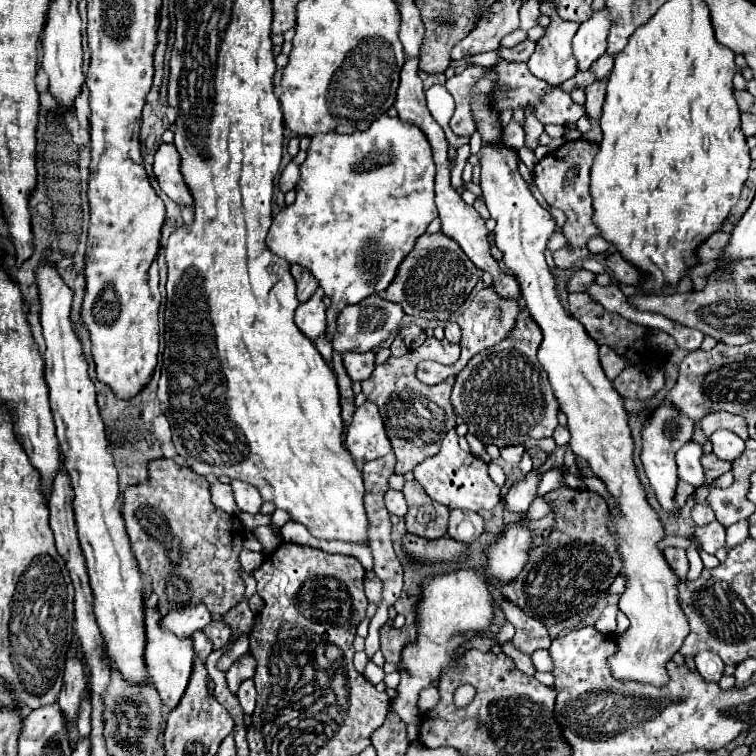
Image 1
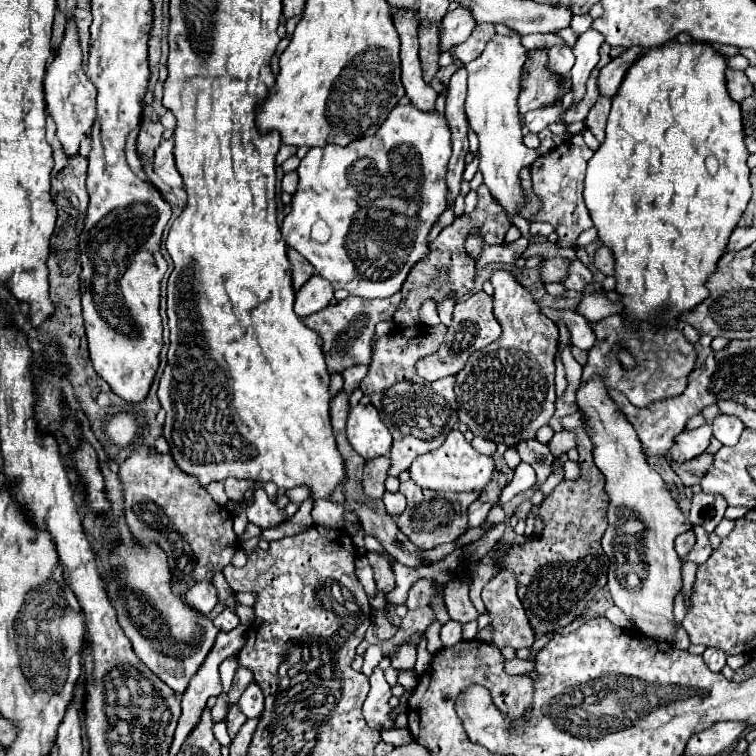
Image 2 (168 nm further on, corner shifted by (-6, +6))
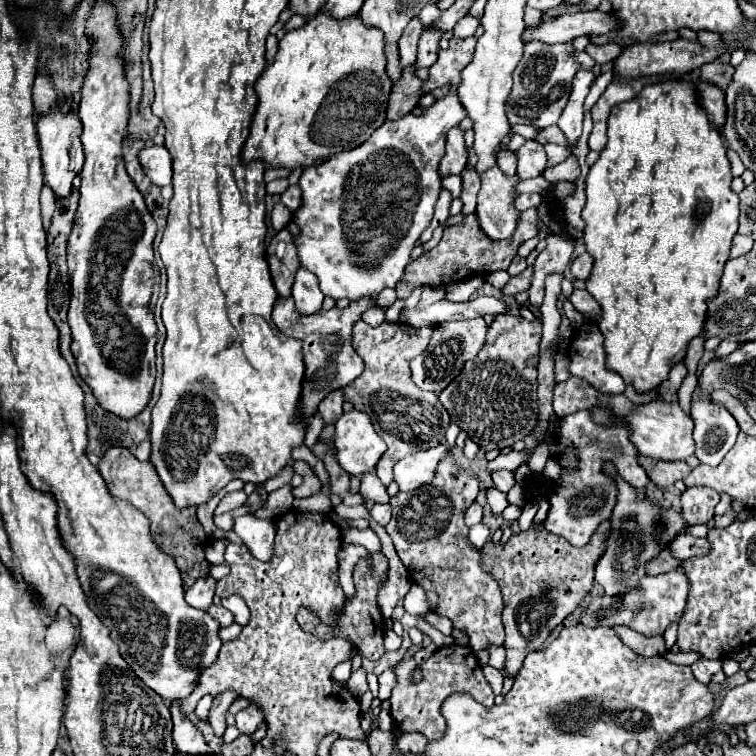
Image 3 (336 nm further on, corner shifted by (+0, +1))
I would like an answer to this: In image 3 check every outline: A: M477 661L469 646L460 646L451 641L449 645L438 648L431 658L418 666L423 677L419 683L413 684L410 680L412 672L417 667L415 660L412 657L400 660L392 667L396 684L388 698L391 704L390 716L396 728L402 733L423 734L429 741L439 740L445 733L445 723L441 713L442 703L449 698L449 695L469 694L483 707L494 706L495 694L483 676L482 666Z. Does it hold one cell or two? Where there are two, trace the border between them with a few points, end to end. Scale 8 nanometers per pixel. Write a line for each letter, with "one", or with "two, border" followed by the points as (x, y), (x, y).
A: one

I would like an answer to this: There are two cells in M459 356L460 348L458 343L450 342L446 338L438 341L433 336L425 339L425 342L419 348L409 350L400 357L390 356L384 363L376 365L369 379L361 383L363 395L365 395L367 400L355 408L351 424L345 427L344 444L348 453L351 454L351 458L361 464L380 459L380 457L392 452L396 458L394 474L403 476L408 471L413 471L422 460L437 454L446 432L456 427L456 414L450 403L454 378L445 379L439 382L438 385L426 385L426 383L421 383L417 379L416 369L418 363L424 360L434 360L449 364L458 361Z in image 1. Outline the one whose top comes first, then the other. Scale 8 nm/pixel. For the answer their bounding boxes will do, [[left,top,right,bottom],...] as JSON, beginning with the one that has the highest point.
[[361,336,459,476],[344,402,392,463]]

